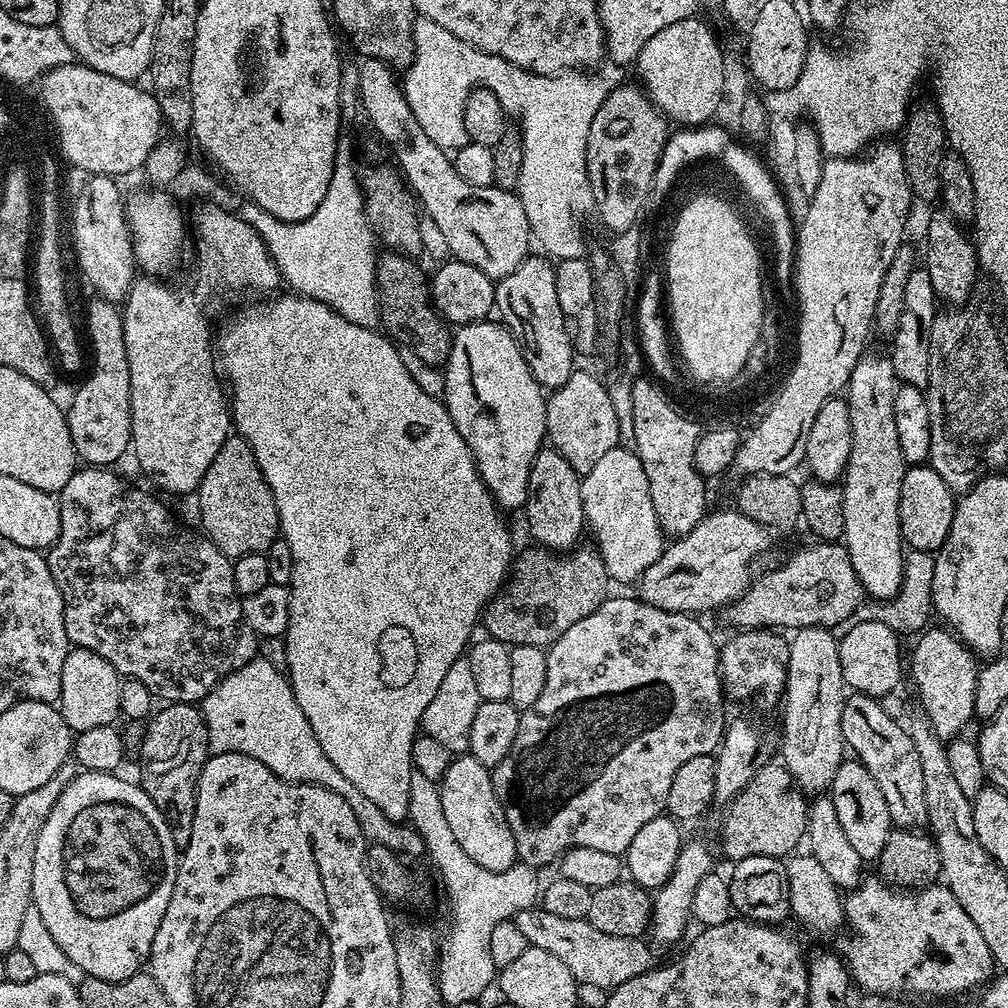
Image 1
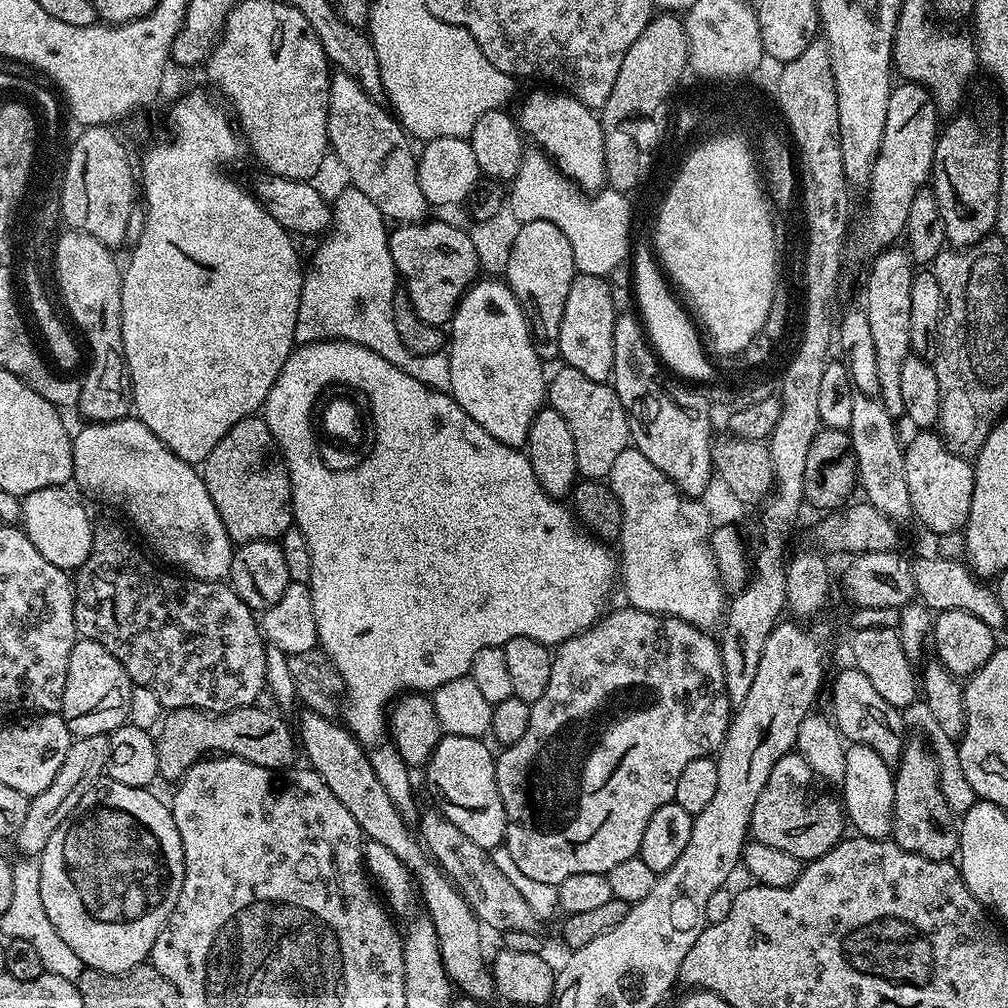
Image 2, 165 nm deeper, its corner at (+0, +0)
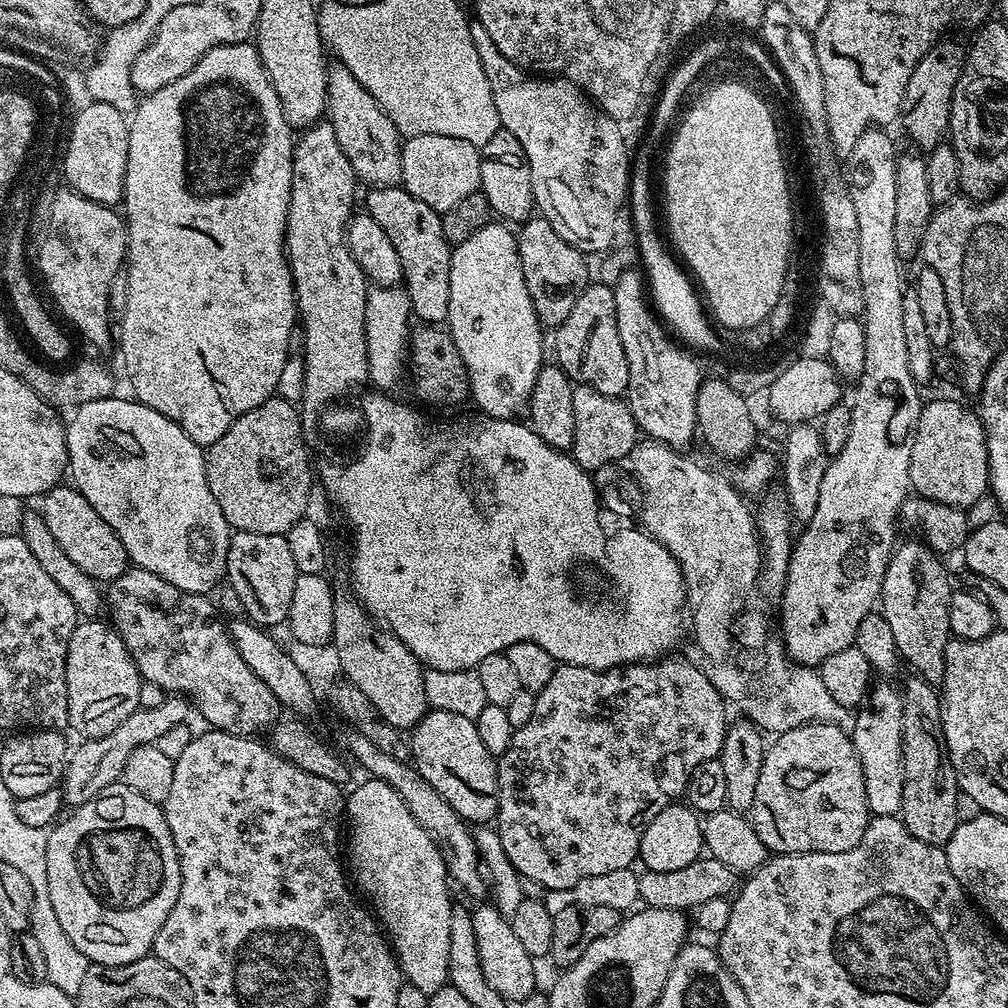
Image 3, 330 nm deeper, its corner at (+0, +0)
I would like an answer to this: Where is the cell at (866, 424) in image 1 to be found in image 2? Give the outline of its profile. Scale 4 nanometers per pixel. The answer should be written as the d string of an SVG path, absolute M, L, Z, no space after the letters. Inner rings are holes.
M893 246L875 253L868 281L864 284L862 307L866 322L870 322L870 335L874 341L875 366L878 368L880 397L893 418L904 416L902 406L902 362L912 352L910 346L910 286L914 275L911 256L903 247Z

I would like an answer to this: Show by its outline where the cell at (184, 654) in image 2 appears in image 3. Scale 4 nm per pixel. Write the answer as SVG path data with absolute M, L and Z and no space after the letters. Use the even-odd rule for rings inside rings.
M132 566L107 585L106 612L112 615L110 623L132 656L136 669L140 671L141 681L149 680L154 682L154 686L162 686L166 694L179 694L187 698L195 711L197 708L212 723L209 725L213 729L235 736L255 737L260 734L256 732L267 733L277 723L282 705L265 682L257 678L254 670L246 666L231 638L225 617L207 595L183 592L158 578L158 574Z

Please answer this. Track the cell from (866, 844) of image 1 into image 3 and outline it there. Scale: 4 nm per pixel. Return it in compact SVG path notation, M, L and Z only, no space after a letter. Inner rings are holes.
M888 682L873 683L866 703L855 713L856 721L850 730L858 762L862 762L862 778L866 784L866 802L872 816L894 816L902 806L902 778L904 777L904 755L902 754L902 702L900 692L892 689Z

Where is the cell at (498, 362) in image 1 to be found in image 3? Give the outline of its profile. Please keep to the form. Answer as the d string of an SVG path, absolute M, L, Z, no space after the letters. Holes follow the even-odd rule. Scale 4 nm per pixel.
M489 222L486 226L482 226L482 230L478 230L478 234L470 234L470 238L466 238L466 242L453 247L452 261L450 262L450 310L446 321L447 331L451 332L454 346L458 346L458 354L462 354L462 362L468 371L468 390L471 403L476 403L480 407L477 409L483 415L493 416L499 420L515 420L527 409L528 399L532 397L532 391L534 390L536 376L546 360L543 350L540 349L542 325L536 316L534 302L530 302L530 294L526 290L526 278L522 274L522 262L516 245L517 233L513 229L511 232L508 228L511 227L504 222Z

